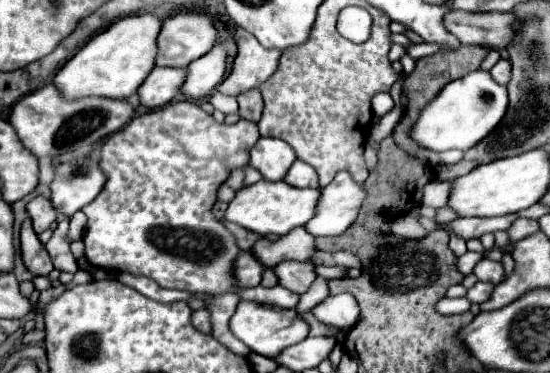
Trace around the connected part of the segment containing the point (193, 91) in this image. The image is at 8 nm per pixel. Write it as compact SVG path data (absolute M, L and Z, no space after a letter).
M214 45L206 55L186 67L186 79L180 87L180 93L190 99L206 97L222 81L224 71L226 51L220 45Z

